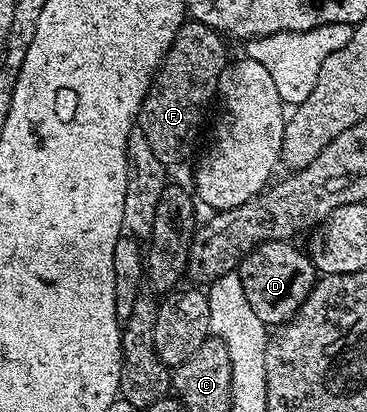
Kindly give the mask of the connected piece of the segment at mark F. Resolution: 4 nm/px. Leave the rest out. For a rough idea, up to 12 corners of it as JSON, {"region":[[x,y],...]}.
{"region":[[188,21],[140,106],[165,165],[190,158],[219,78],[225,36]]}

